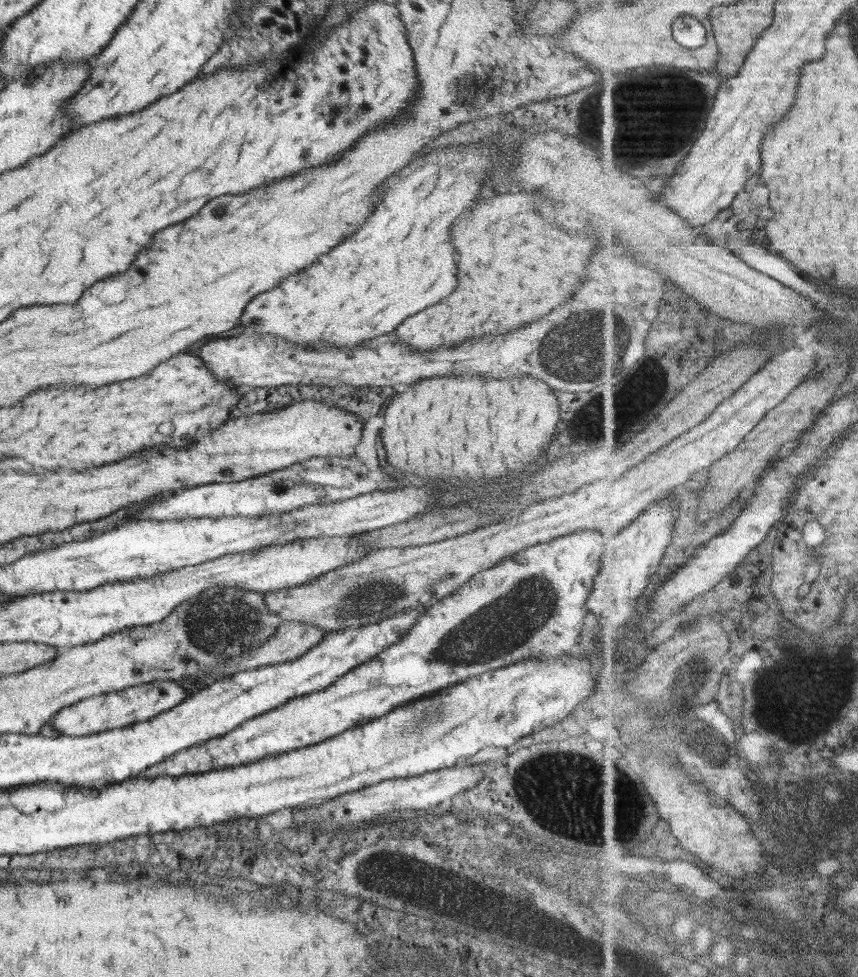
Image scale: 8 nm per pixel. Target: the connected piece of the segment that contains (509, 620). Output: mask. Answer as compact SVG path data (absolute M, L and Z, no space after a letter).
M576 530L504 557L493 567L472 575L456 591L453 590L450 595L434 603L429 610L418 616L413 629L399 641L368 662L340 676L328 688L289 700L274 710L246 720L233 731L208 740L203 745L182 749L148 767L143 773L146 777L178 777L248 764L270 755L318 744L348 729L380 718L394 707L437 693L450 684L458 683L458 680L469 679L472 675L506 667L524 659L554 659L556 654L566 654L572 650L572 646L578 646L576 638L580 638L580 630L586 630L586 598L592 592L602 556L602 546L598 542L598 536L594 536L594 531Z

